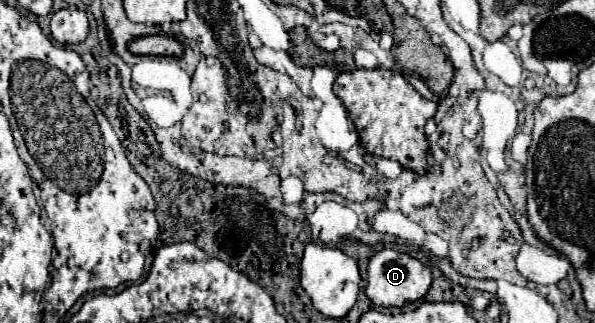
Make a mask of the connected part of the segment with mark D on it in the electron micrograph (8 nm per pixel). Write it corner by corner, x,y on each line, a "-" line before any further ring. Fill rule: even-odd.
382,249
368,263
366,295
374,305
380,305
380,307
404,307
406,303
418,301
430,289
430,283
432,283
430,267
422,265
418,259
410,257
408,253
400,253
394,249

